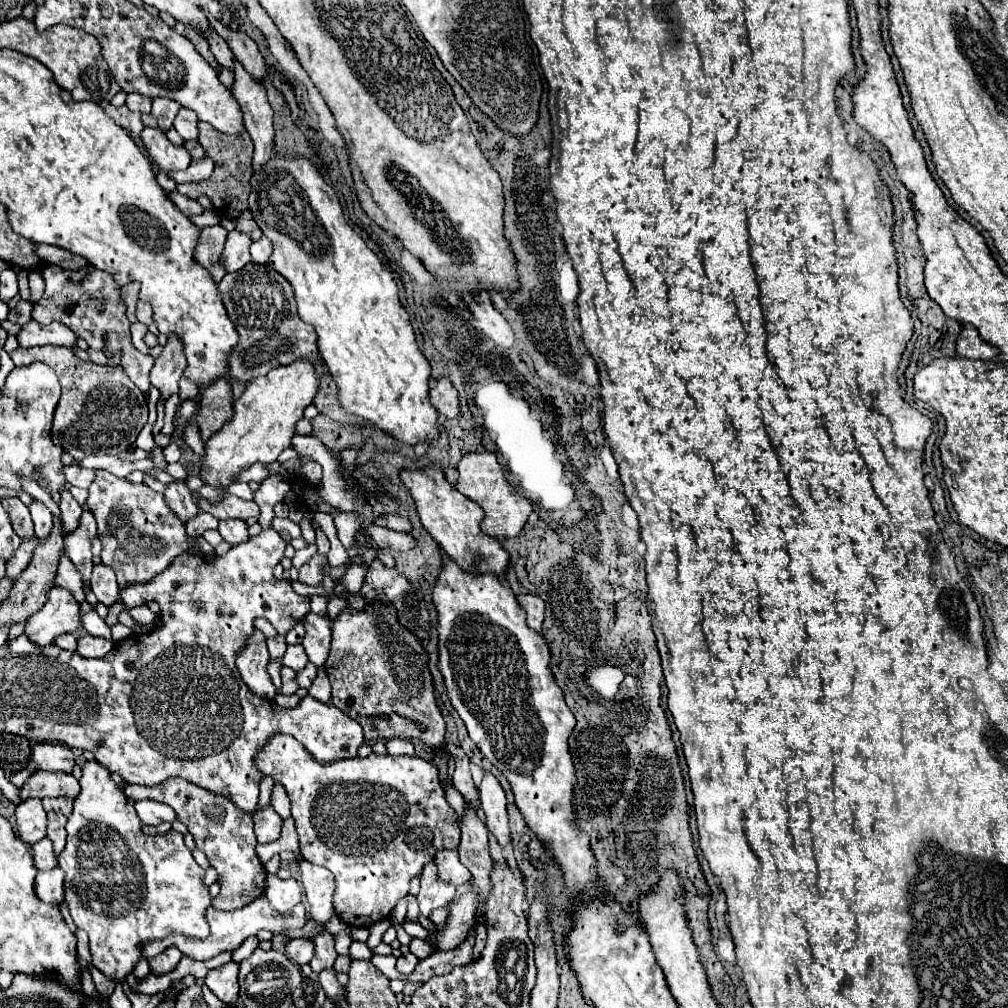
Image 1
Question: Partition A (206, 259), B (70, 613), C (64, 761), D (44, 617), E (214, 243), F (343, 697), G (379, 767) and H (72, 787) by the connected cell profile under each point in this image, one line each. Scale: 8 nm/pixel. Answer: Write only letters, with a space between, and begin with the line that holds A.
A E
B D
C
F
G
H

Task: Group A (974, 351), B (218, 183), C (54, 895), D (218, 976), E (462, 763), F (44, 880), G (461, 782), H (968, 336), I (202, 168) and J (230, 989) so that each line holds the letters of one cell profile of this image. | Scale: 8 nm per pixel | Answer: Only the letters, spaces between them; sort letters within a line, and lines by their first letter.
A H
B
C F
D J
E G
I

